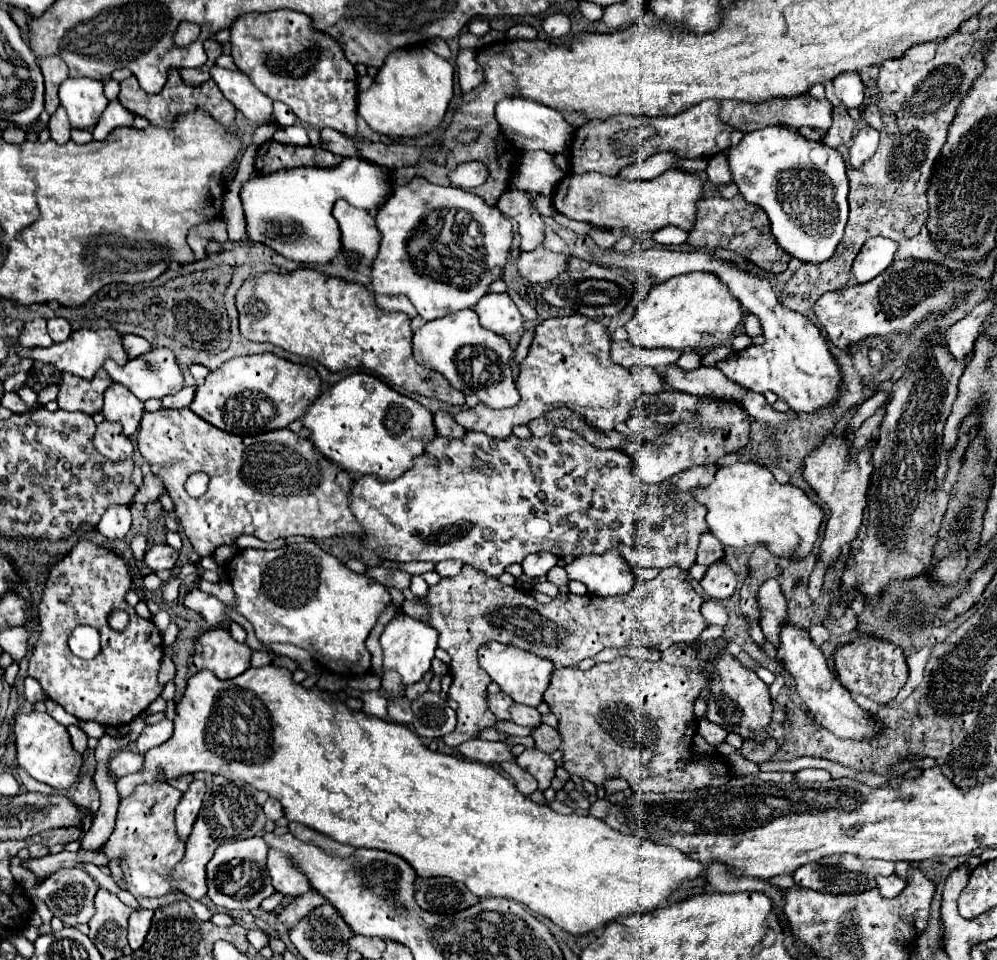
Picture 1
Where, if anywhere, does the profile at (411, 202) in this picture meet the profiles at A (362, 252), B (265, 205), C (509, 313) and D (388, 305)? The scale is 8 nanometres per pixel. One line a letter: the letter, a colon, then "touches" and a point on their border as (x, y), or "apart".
A: touches (379, 242)
B: touches (388, 197)
C: touches (479, 299)
D: touches (403, 295)

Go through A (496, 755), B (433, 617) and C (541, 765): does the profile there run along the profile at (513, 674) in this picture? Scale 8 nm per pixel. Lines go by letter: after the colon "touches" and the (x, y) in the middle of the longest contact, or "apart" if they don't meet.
A: apart
B: touches (515, 647)
C: apart

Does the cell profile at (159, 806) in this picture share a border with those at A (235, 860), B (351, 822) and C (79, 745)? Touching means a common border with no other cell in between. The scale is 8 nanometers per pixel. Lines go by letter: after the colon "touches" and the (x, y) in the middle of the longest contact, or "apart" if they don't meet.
A: apart
B: touches (144, 784)
C: apart

